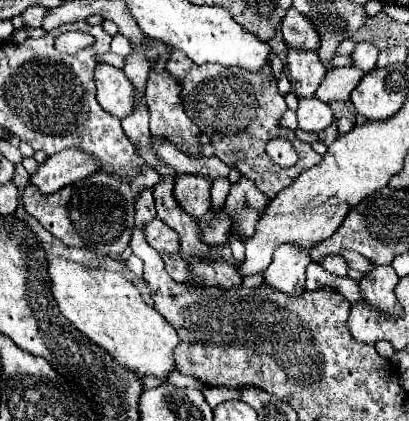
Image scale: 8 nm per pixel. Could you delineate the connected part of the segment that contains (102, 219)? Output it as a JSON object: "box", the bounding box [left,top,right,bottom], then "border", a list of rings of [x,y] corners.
{"box":[22,165,158,257],"border":[[[148,165],[132,183],[118,181],[114,175],[96,173],[52,195],[42,195],[34,189],[34,185],[28,185],[22,193],[22,205],[28,215],[36,217],[46,231],[50,231],[56,239],[64,241],[66,245],[88,249],[98,255],[120,257],[122,251],[130,245],[130,235],[134,229],[134,199],[138,197],[138,191],[154,187],[158,181],[158,173],[152,171]]]}

